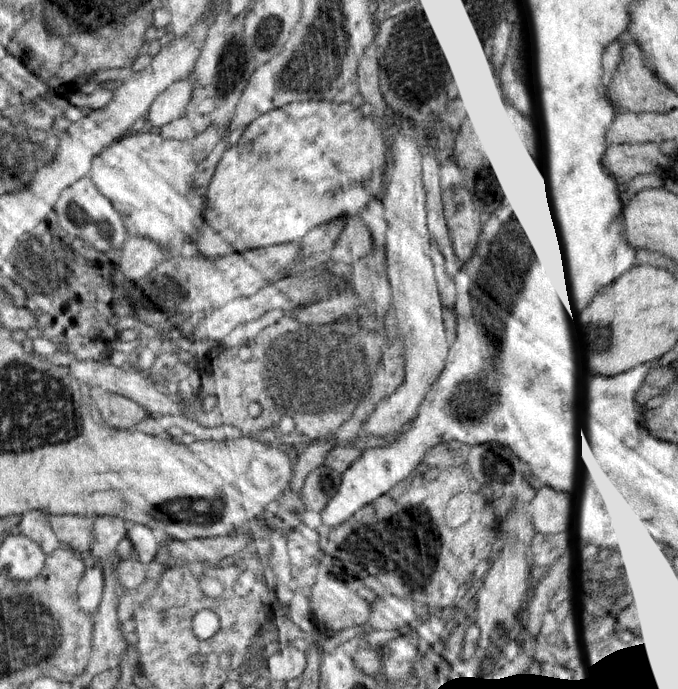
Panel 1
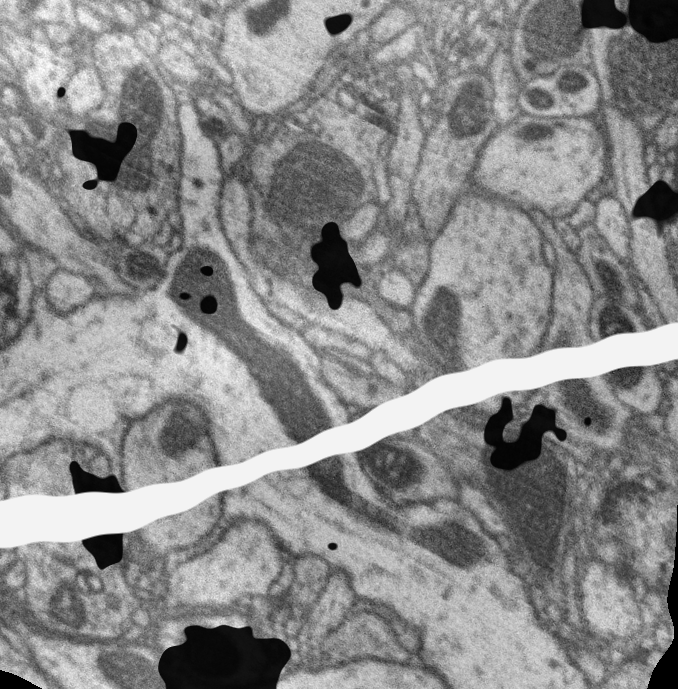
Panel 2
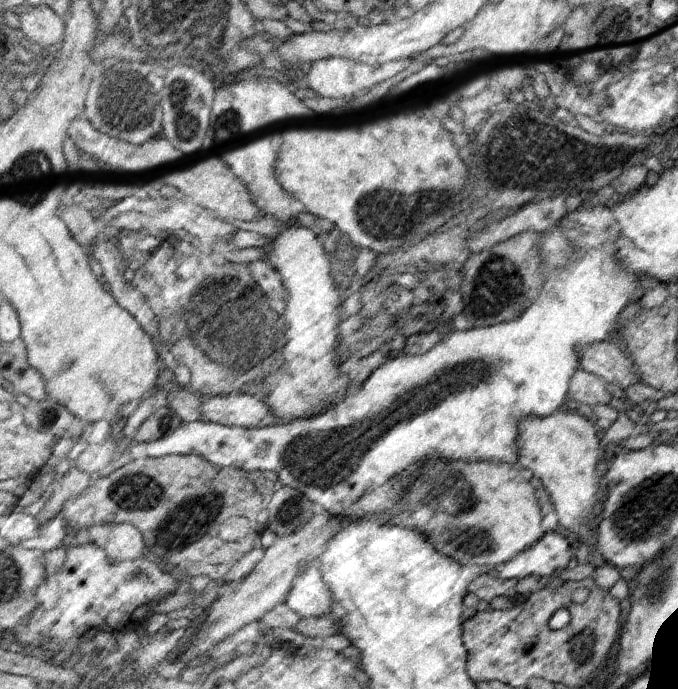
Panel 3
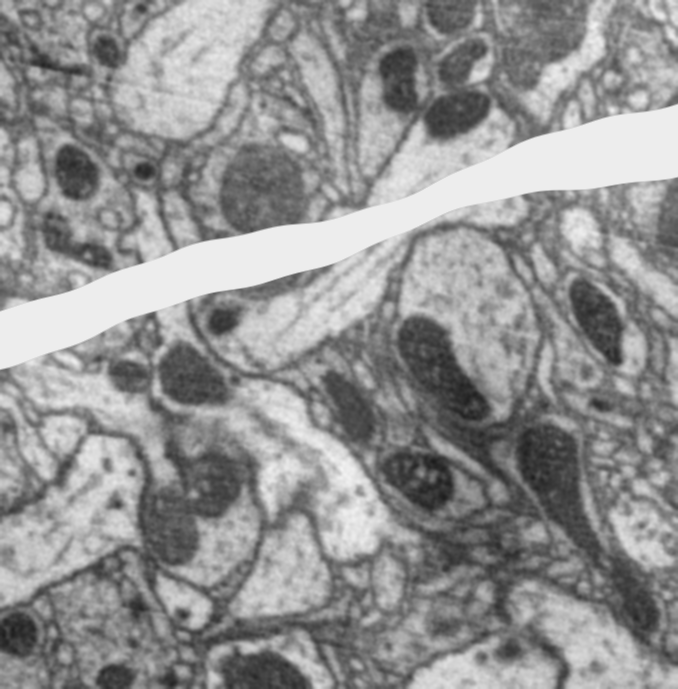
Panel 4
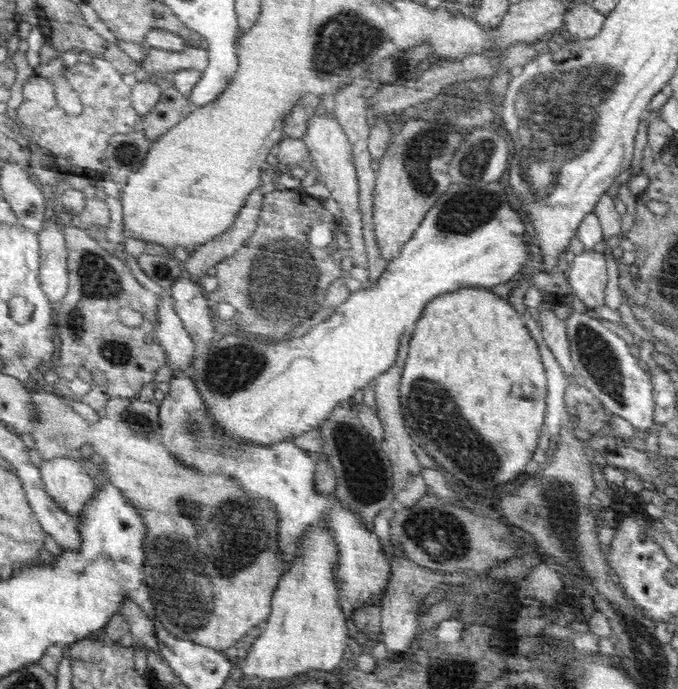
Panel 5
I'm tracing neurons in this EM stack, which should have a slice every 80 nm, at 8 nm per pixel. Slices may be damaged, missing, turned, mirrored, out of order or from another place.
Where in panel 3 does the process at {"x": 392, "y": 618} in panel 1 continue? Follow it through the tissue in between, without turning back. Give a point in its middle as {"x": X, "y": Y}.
{"x": 122, "y": 541}

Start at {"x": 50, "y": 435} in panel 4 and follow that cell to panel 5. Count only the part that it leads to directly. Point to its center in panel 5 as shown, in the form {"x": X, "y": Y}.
{"x": 69, "y": 483}

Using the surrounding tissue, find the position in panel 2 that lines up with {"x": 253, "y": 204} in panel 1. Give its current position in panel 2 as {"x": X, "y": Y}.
{"x": 483, "y": 234}

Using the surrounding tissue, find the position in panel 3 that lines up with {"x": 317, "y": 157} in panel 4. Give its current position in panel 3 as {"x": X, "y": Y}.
{"x": 211, "y": 249}

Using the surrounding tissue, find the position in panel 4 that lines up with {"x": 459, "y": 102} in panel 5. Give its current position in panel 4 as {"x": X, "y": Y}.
{"x": 443, "y": 11}

